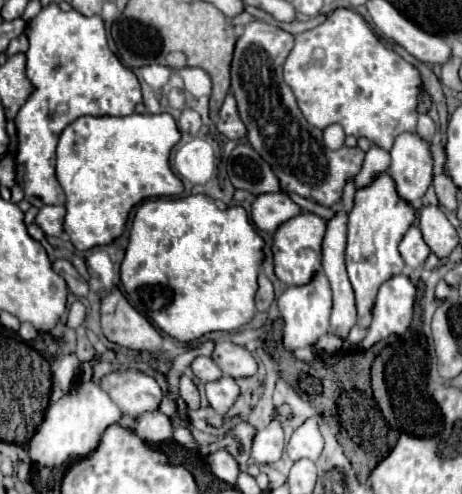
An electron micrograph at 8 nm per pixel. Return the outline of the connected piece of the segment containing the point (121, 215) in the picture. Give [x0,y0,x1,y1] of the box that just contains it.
[56,114,184,250]

